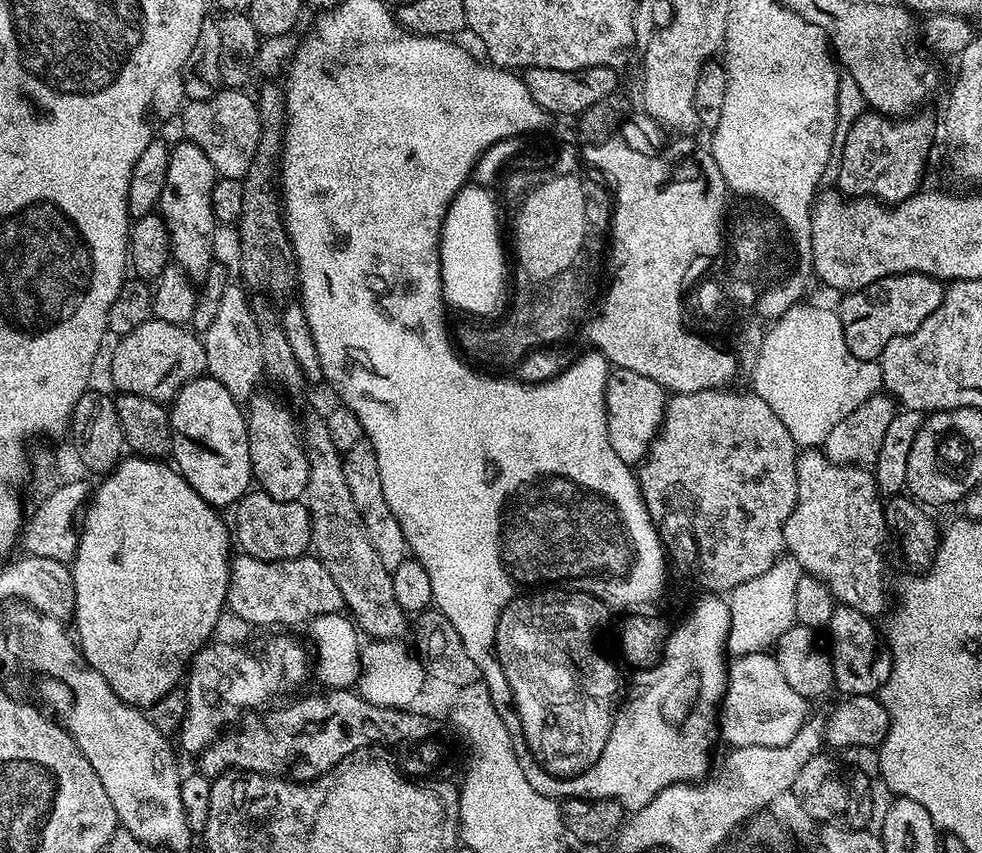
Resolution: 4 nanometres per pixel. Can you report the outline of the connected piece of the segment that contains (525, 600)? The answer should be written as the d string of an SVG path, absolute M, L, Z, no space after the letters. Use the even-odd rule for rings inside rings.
M558 588L541 591L532 598L517 595L500 612L496 627L494 656L512 692L514 710L519 714L532 756L553 775L579 775L601 756L612 732L612 702L620 686L620 676L605 648L608 605L596 596L579 590Z

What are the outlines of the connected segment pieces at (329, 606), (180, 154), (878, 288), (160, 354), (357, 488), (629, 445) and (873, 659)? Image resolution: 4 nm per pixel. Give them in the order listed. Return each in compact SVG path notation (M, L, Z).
M236 554L231 557L228 573L227 607L248 624L298 624L316 616L340 612L345 607L330 570L315 555L305 554L293 560L259 560Z
M180 142L172 148L170 170L166 172L166 186L158 205L159 215L164 218L168 237L172 243L172 260L180 264L192 282L202 282L214 263L212 239L218 225L212 213L212 191L217 182L217 174L210 158L198 150L198 146Z
M908 272L904 276L887 276L857 292L849 292L838 305L842 330L850 354L859 359L879 361L886 342L918 330L922 322L940 303L941 281L935 276Z
M155 318L142 322L138 330L119 337L112 352L112 384L117 393L171 402L191 380L207 373L204 341L195 331Z
M363 438L350 451L343 453L342 457L346 484L349 486L350 494L353 495L353 500L363 516L364 528L368 532L370 542L374 546L374 550L378 550L378 558L384 563L386 570L390 573L398 570L398 566L402 566L402 562L409 555L408 543L402 526L394 518L394 514L382 494L382 482L378 474L376 452L367 439Z
M613 367L608 373L606 390L604 391L604 409L608 415L608 437L610 446L622 462L629 466L636 466L648 455L648 447L656 438L656 433L660 431L660 423L664 421L664 409L666 407L666 389L658 386L654 378L646 378L642 374L637 374L635 370Z
M836 606L826 629L828 640L832 643L830 655L834 670L834 688L845 697L871 696L879 693L880 687L890 678L892 657L882 647L882 640L876 637L873 617L864 616L858 610Z

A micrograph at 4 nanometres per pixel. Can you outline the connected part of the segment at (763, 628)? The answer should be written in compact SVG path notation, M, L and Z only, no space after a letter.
M781 555L779 560L758 578L750 578L750 582L742 582L742 586L731 589L727 597L730 626L728 627L727 651L733 657L768 652L796 624L794 614L794 593L798 586L798 578L802 574L799 562L793 556Z

